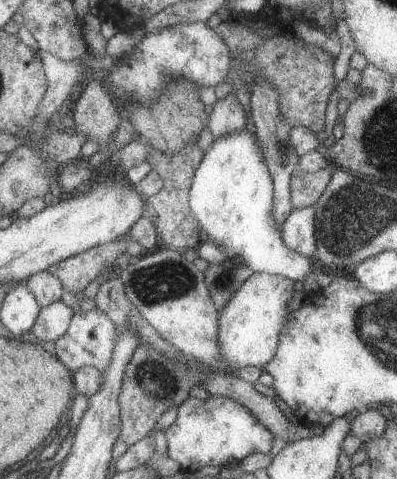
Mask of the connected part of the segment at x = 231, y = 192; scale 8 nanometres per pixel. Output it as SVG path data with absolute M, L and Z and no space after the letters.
M246 128L210 143L194 171L188 206L203 238L212 239L215 246L225 247L229 257L239 256L252 273L277 274L295 282L320 269L313 258L285 247L272 218L272 179L255 133Z

